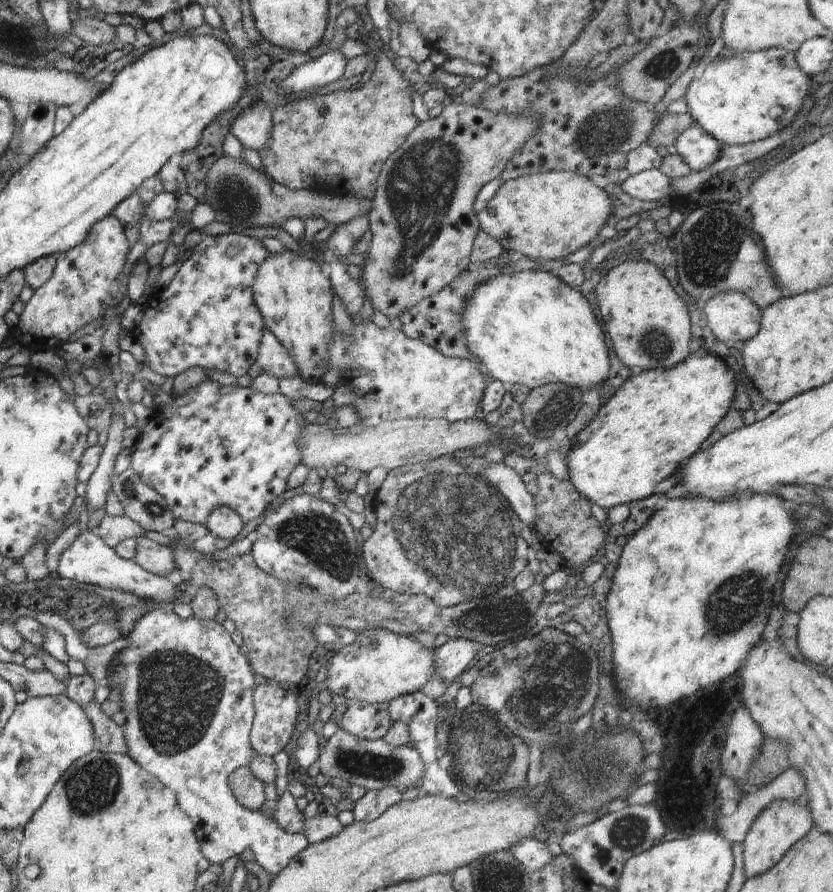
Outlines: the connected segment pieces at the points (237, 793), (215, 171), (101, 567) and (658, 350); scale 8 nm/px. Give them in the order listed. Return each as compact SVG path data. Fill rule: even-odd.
M241 762L239 768L228 776L229 789L238 804L250 811L258 811L267 806L265 785L249 770L248 764Z
M230 156L220 158L220 162L214 162L206 174L206 194L203 198L206 204L214 210L216 222L222 222L232 228L232 233L240 232L242 235L246 230L252 228L279 228L280 224L288 218L300 218L302 222L311 216L320 216L329 224L342 225L358 216L366 216L370 212L372 199L358 198L358 196L336 196L331 197L326 193L314 190L290 190L268 178L264 172L254 170L247 163L238 162Z
M91 530L78 534L76 540L62 553L58 561L58 574L63 578L69 578L81 583L94 584L101 588L132 592L144 600L152 600L156 604L168 602L173 605L178 601L188 600L177 586L169 582L166 577L156 576L144 570L133 562L124 560L116 552Z
M630 260L612 268L595 289L596 302L606 323L607 339L624 366L635 369L666 370L674 368L690 356L689 342L692 340L692 322L686 306L676 294L674 285L654 263Z

